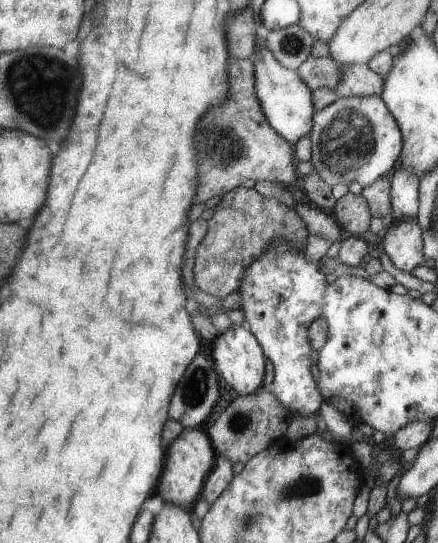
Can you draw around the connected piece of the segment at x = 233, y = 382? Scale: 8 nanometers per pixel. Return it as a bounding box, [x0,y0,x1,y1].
[212,324,266,396]

